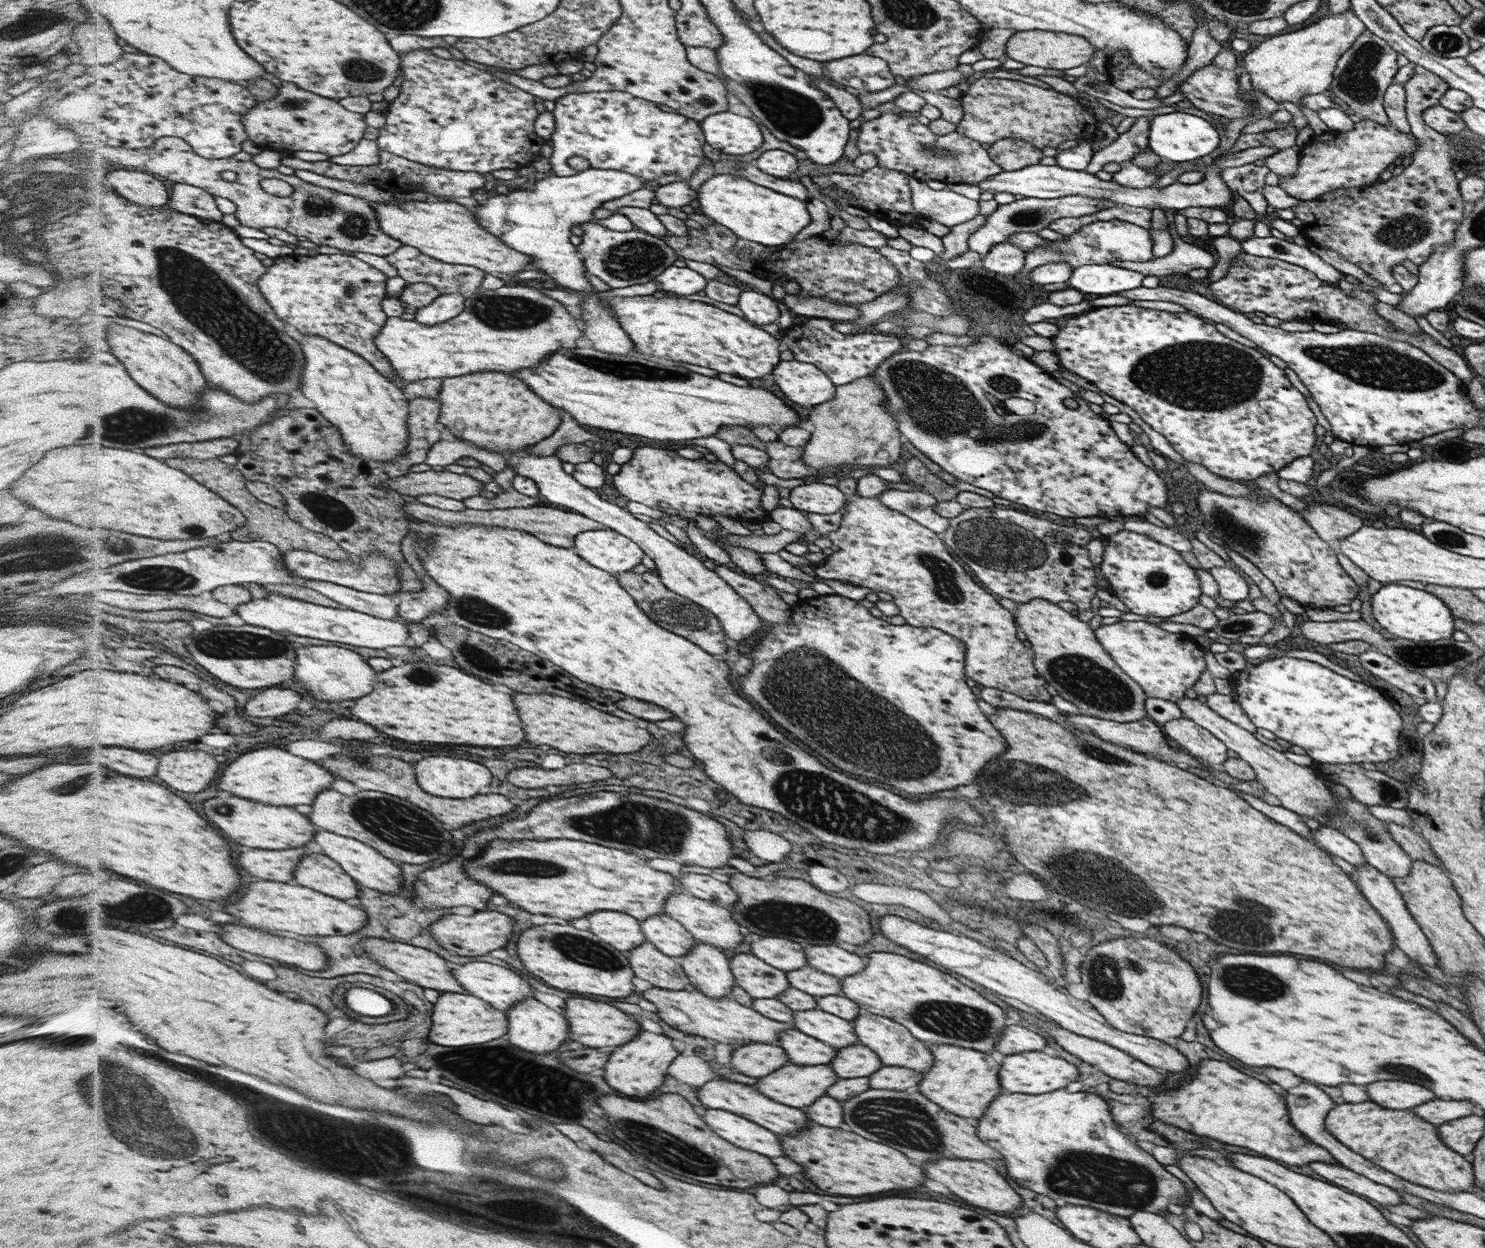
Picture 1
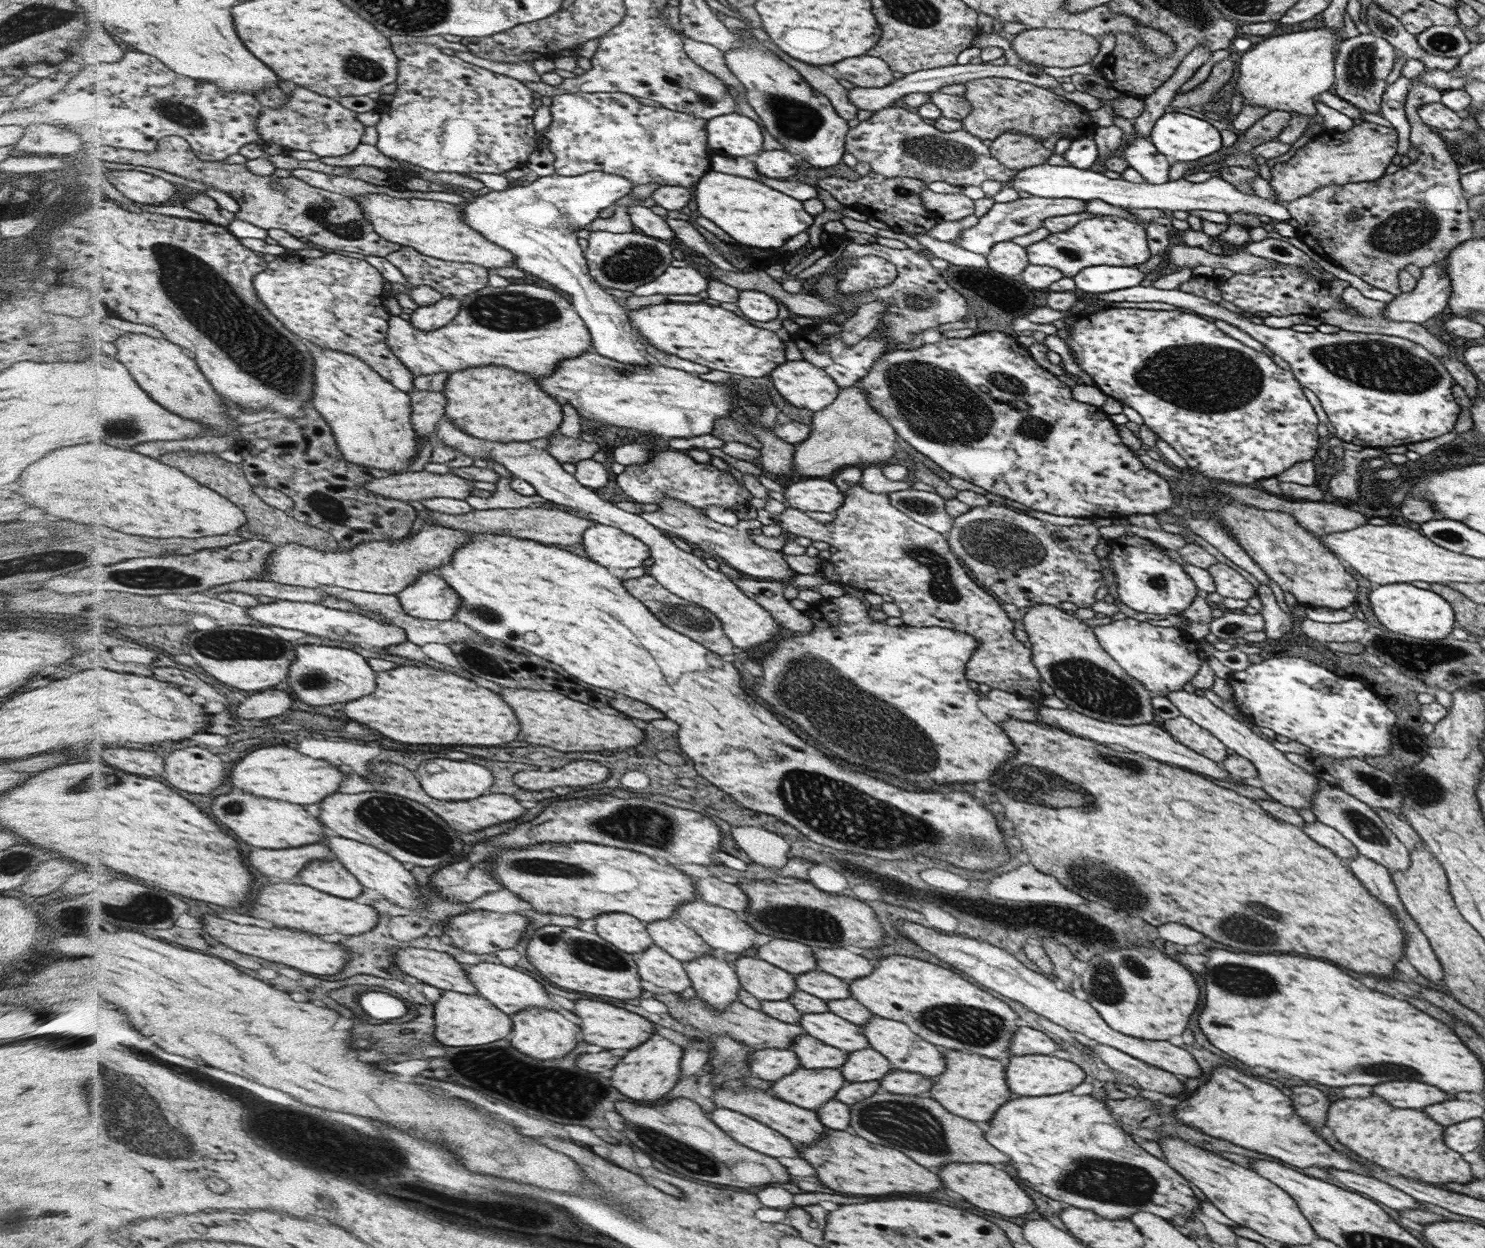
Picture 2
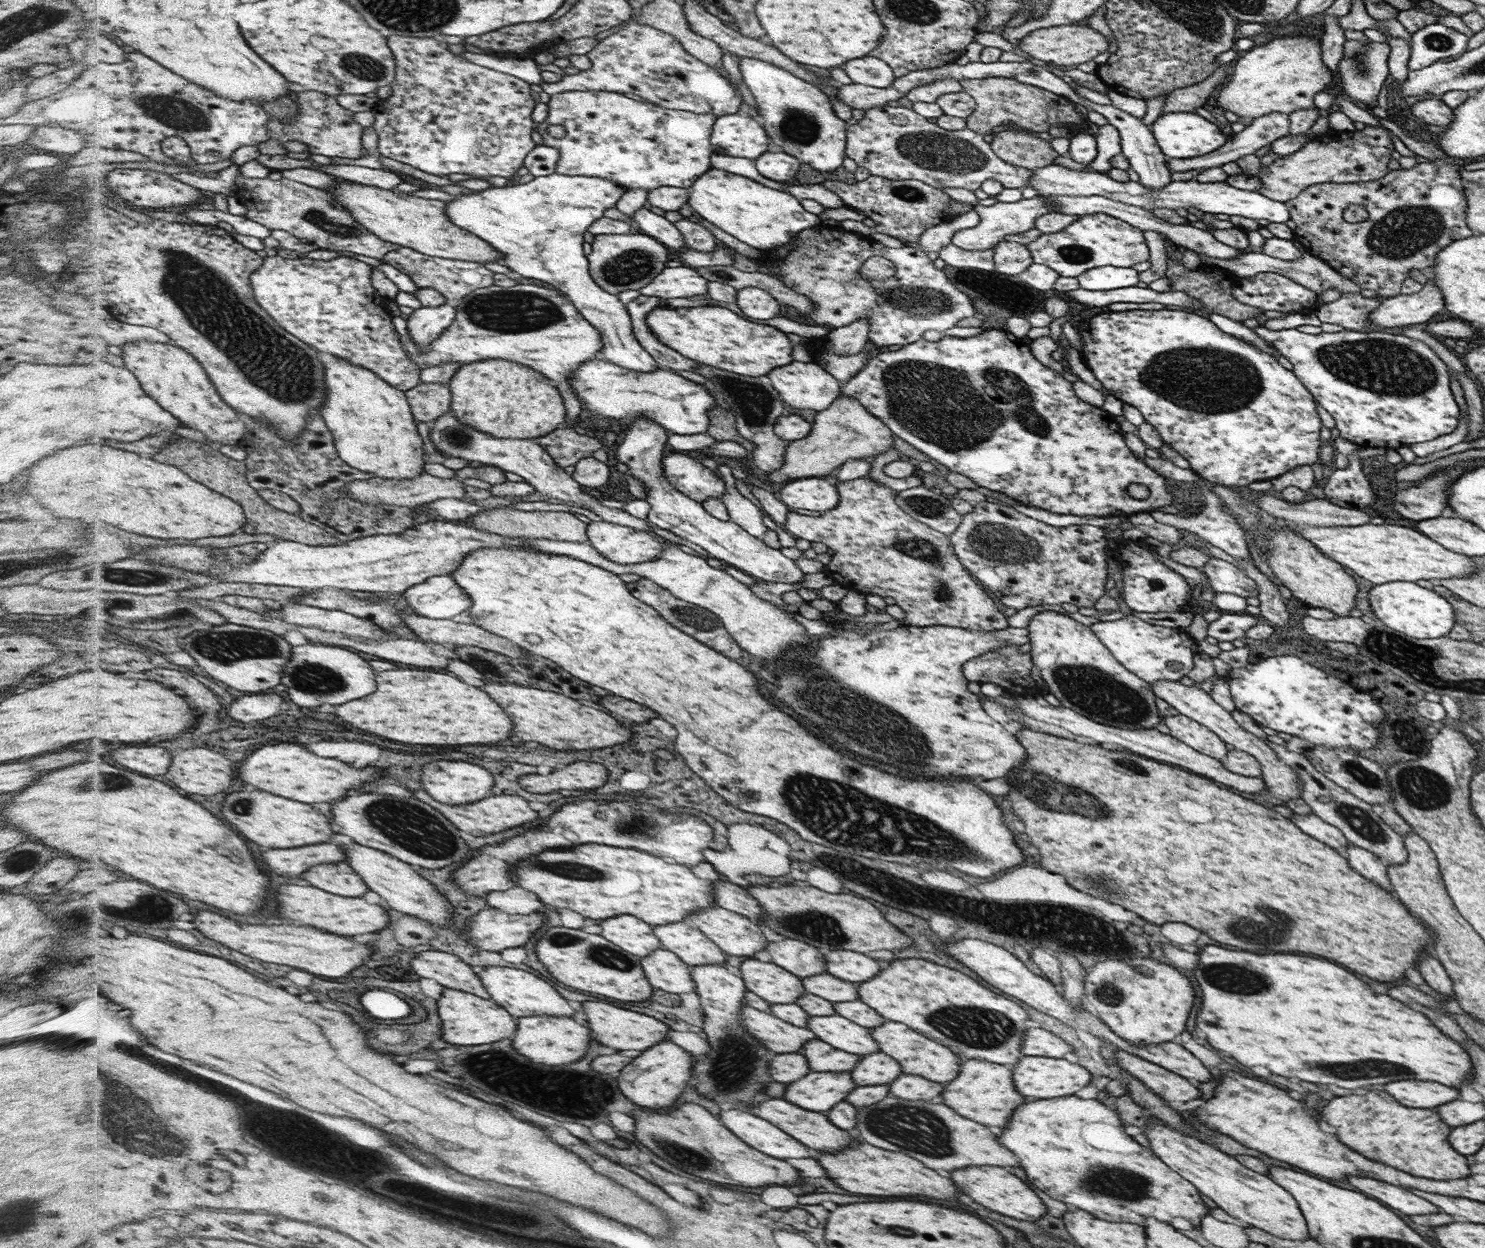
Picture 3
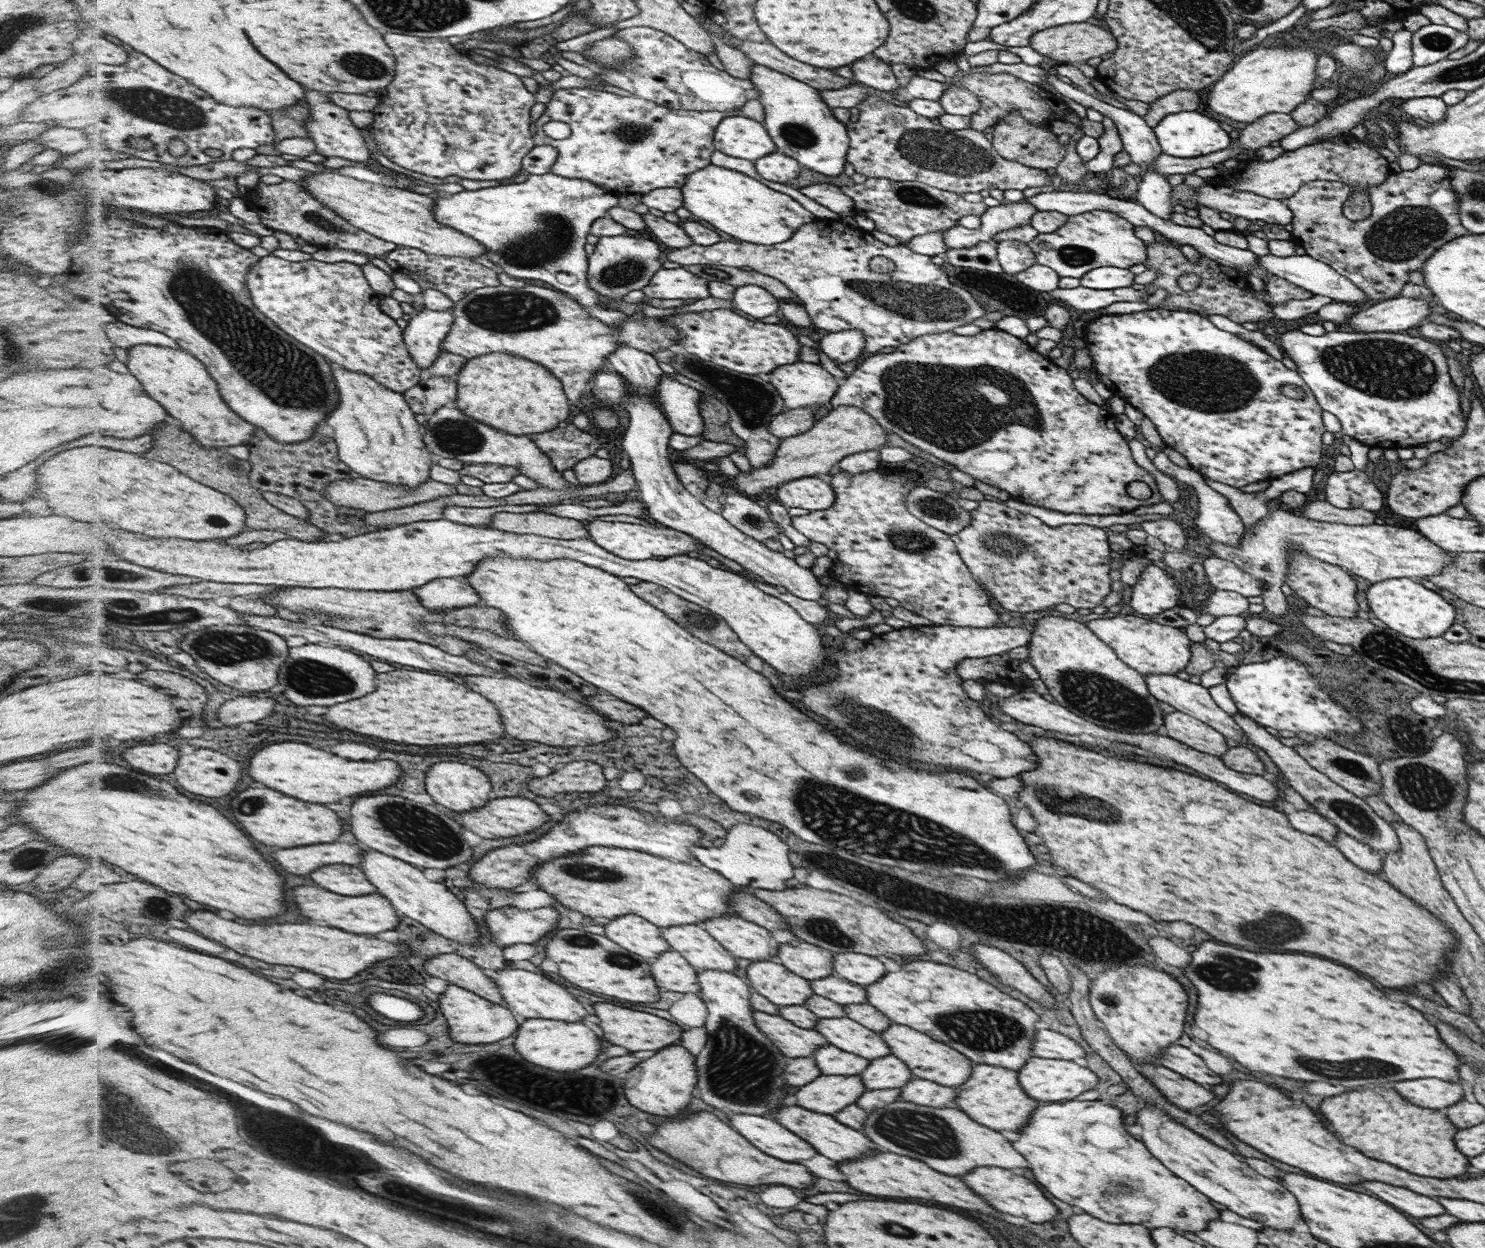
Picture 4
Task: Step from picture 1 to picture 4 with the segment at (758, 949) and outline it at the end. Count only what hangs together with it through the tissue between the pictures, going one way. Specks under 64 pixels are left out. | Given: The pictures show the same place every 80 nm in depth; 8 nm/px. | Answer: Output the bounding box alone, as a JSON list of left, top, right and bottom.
[776,941,835,980]

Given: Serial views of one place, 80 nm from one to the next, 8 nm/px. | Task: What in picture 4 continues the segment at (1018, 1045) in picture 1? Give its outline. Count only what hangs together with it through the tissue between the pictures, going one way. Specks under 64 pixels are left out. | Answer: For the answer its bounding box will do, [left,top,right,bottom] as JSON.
[1032,1028,1085,1061]

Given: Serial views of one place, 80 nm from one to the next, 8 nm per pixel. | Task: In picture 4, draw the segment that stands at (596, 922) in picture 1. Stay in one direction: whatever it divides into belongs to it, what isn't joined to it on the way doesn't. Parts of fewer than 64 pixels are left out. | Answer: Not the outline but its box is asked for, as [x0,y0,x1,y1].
[604,914,671,960]

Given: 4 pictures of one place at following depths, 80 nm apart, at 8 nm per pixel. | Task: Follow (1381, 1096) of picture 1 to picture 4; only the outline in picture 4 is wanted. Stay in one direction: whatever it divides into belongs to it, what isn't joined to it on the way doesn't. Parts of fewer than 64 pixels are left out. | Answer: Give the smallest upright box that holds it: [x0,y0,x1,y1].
[1390,1078,1464,1108]

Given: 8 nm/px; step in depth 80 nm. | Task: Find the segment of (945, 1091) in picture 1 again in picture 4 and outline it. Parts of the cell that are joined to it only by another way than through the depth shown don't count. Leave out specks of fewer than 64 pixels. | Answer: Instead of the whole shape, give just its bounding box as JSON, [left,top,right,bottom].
[955,1063,1043,1132]

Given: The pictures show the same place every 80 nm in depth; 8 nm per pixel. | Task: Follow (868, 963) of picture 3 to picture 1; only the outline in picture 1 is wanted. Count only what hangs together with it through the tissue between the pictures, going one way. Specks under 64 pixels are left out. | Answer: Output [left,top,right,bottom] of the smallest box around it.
[805,945,866,979]

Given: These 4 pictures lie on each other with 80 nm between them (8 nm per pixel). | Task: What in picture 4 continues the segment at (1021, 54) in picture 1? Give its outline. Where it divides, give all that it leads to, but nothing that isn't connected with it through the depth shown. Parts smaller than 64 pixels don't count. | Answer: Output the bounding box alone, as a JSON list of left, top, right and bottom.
[1030,22,1119,65]

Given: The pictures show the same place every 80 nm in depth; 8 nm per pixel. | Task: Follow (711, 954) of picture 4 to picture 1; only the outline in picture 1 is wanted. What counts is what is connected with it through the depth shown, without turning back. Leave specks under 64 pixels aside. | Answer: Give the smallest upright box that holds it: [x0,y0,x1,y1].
[640,914,698,959]

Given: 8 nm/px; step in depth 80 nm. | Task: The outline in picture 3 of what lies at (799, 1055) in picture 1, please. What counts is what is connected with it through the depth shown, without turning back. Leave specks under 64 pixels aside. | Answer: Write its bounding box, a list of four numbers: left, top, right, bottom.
[800,1039,861,1072]

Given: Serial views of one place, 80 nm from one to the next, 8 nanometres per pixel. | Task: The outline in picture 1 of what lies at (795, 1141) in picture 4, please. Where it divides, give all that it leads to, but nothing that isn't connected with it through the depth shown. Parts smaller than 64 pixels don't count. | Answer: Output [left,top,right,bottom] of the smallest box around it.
[701,1109,782,1156]

